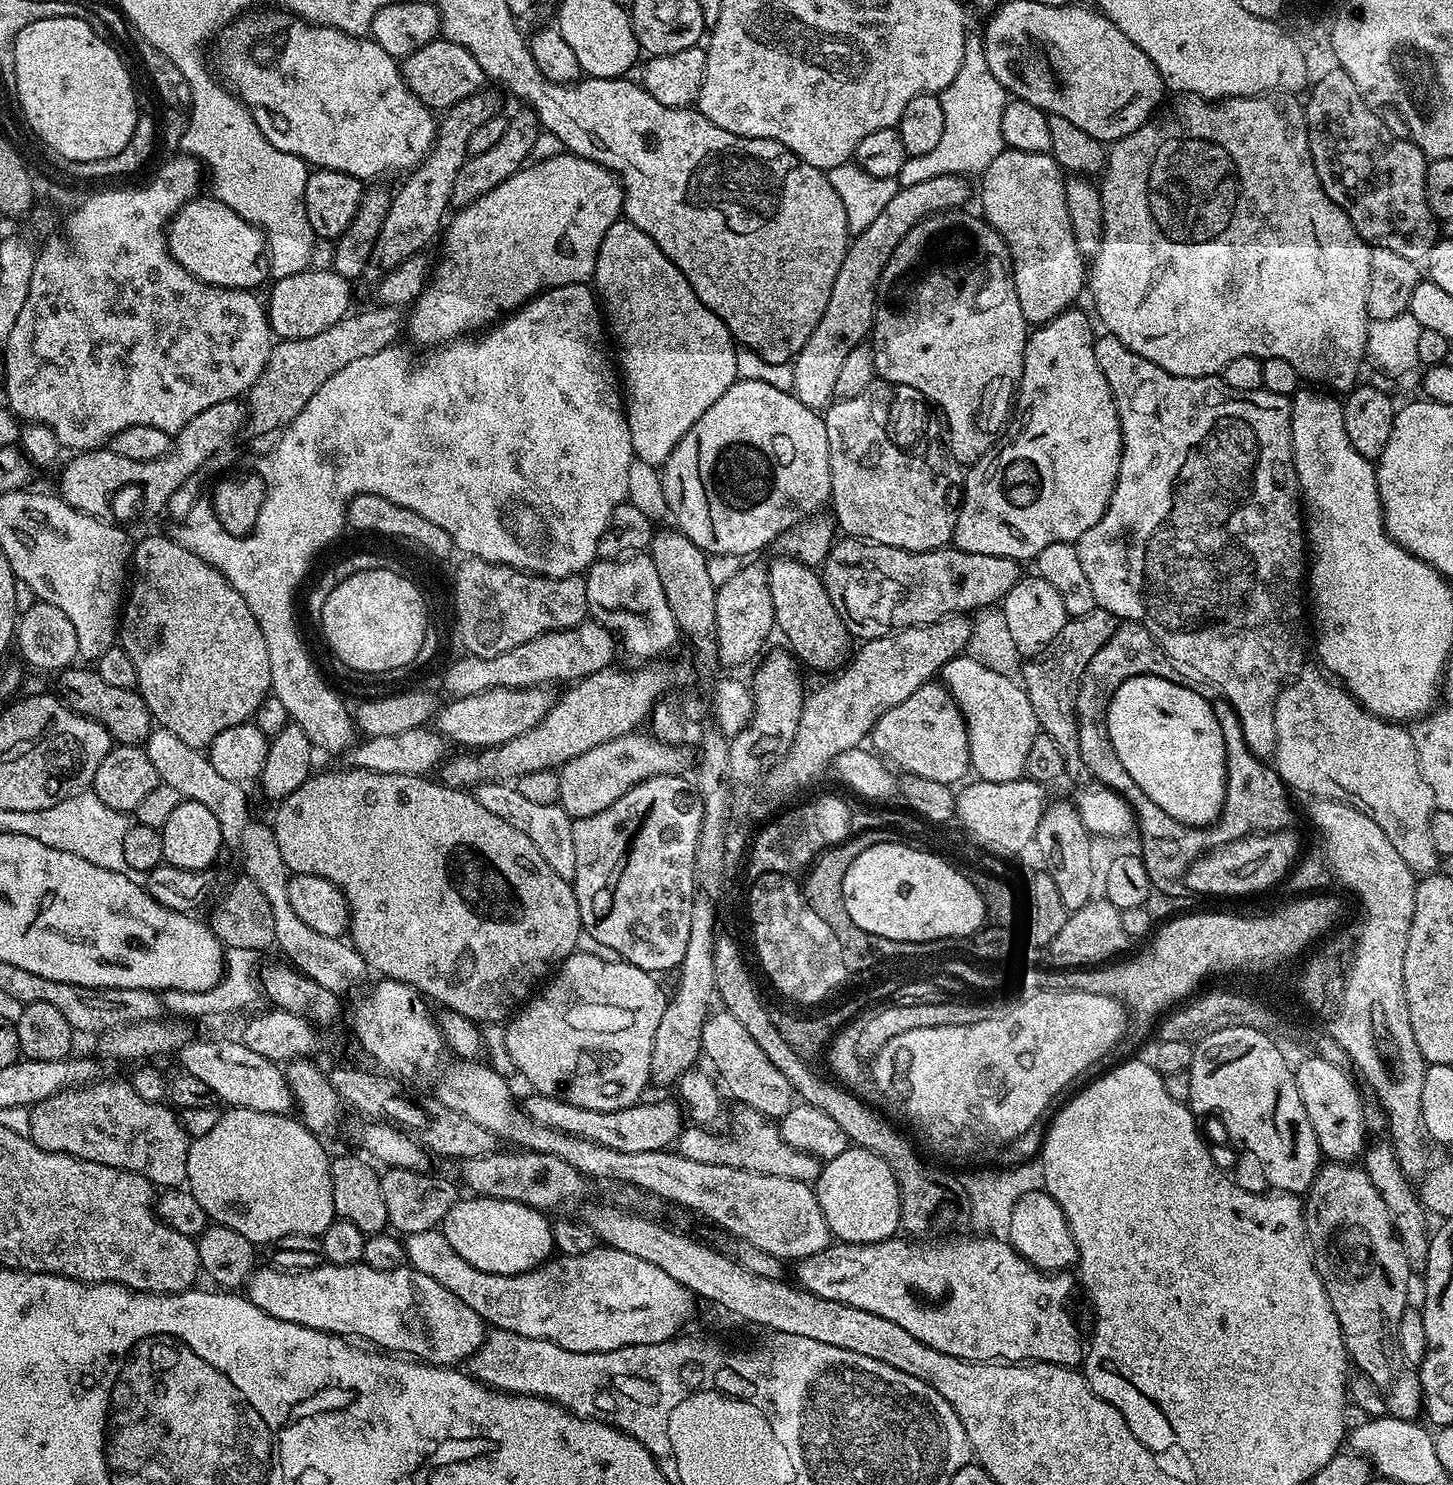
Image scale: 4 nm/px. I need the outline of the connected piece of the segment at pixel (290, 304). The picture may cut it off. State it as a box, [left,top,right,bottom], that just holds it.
[266,267,353,340]

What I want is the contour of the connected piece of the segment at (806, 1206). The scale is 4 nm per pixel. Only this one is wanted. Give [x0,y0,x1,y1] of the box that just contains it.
[435,1058,834,1262]

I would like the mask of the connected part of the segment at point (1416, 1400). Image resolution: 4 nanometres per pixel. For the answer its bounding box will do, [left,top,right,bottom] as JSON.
[1302,1162,1424,1421]

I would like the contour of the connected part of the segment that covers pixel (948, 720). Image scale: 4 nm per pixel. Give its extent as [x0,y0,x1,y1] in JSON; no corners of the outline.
[870,682,970,786]

